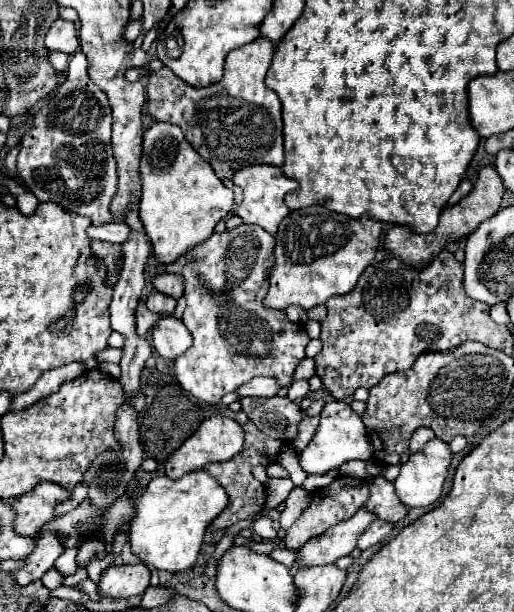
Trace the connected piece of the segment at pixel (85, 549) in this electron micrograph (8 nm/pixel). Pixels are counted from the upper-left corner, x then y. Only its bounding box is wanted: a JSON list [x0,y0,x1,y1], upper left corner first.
[78,539,104,567]

